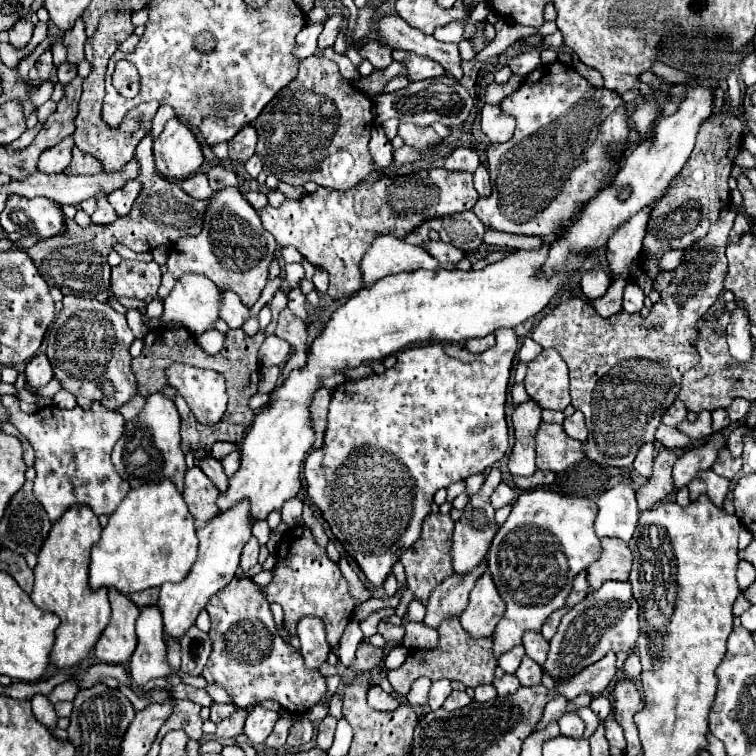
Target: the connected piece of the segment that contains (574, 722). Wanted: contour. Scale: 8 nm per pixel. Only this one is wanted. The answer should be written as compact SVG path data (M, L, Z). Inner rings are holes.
M566 713L560 721L560 733L566 737L576 737L580 739L584 735L584 721L576 713Z

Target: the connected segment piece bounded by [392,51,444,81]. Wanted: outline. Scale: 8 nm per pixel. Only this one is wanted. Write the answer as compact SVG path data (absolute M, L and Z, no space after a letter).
M394 51L392 57L396 61L402 61L408 65L408 81L422 81L422 79L432 79L432 77L444 75L444 69L428 57L418 57L408 51Z

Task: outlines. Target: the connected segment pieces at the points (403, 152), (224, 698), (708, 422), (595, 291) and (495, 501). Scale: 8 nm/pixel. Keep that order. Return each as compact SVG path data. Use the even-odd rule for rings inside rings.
M404 145L404 147L400 147L400 149L394 151L394 161L396 163L414 163L414 161L420 161L424 153L426 151L416 151L416 147Z
M208 683L208 685L206 685L206 691L208 691L208 695L210 695L214 701L218 701L218 703L232 703L230 695L228 695L220 685Z
M710 411L698 413L698 419L694 423L684 421L682 425L678 425L678 429L684 431L684 433L690 433L692 439L704 439L704 437L712 435L712 417L710 417Z
M590 269L590 271L584 271L582 277L580 277L580 289L582 293L592 301L592 299L598 299L602 297L608 287L612 283L612 277L602 271L602 269Z
M502 481L500 487L496 487L496 491L492 493L490 501L492 501L492 507L494 507L494 509L504 507L504 505L508 505L508 503L514 501L514 491L512 491L512 489Z

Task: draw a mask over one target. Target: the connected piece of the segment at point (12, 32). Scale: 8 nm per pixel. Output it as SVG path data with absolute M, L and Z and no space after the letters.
M18 21L12 29L8 29L8 43L14 49L24 49L32 39L34 25L30 21Z

